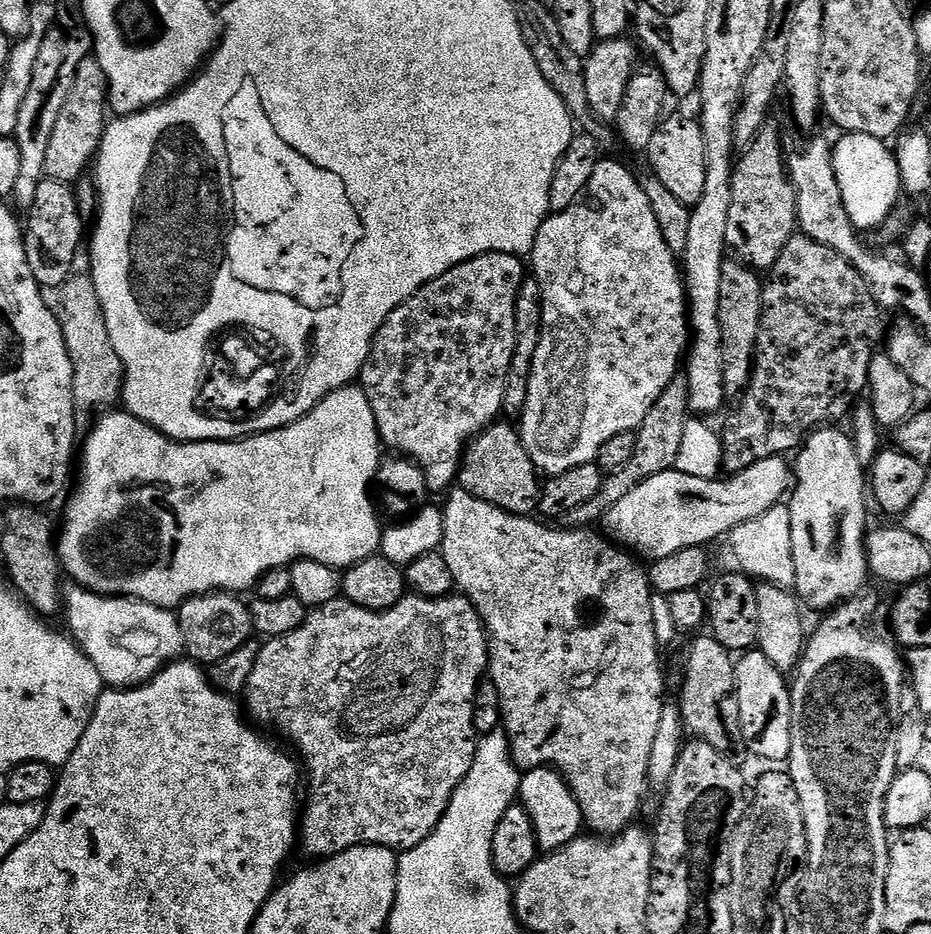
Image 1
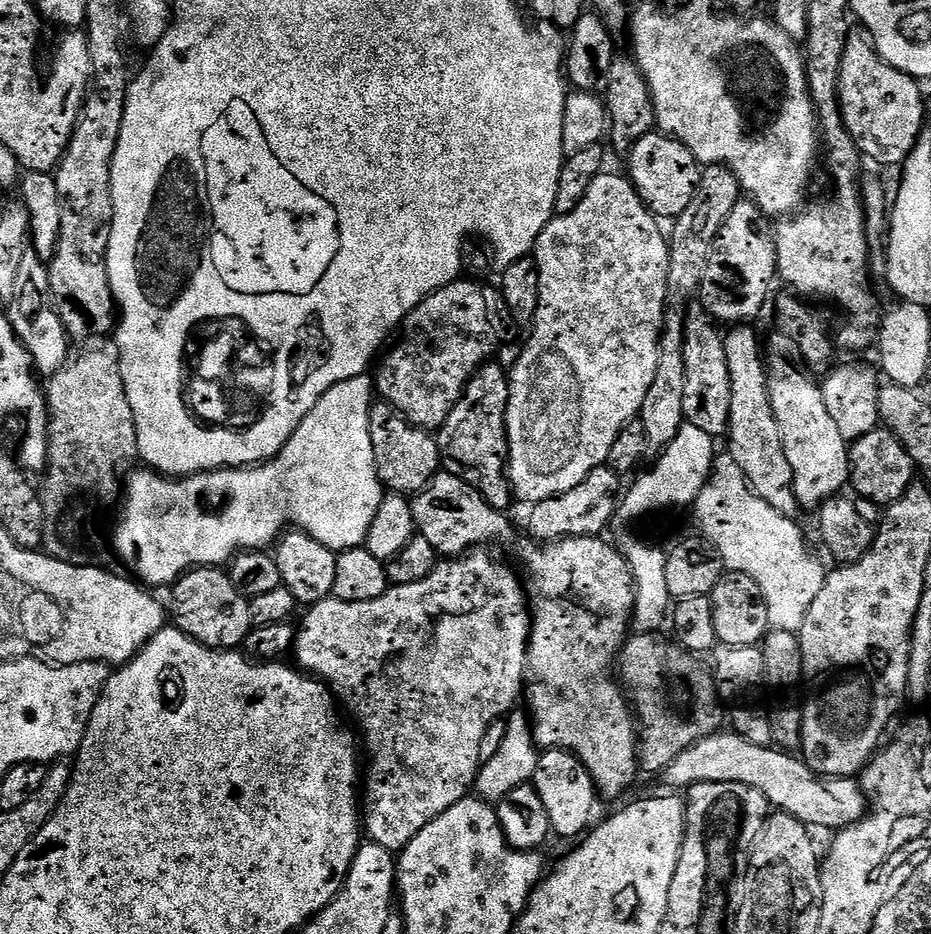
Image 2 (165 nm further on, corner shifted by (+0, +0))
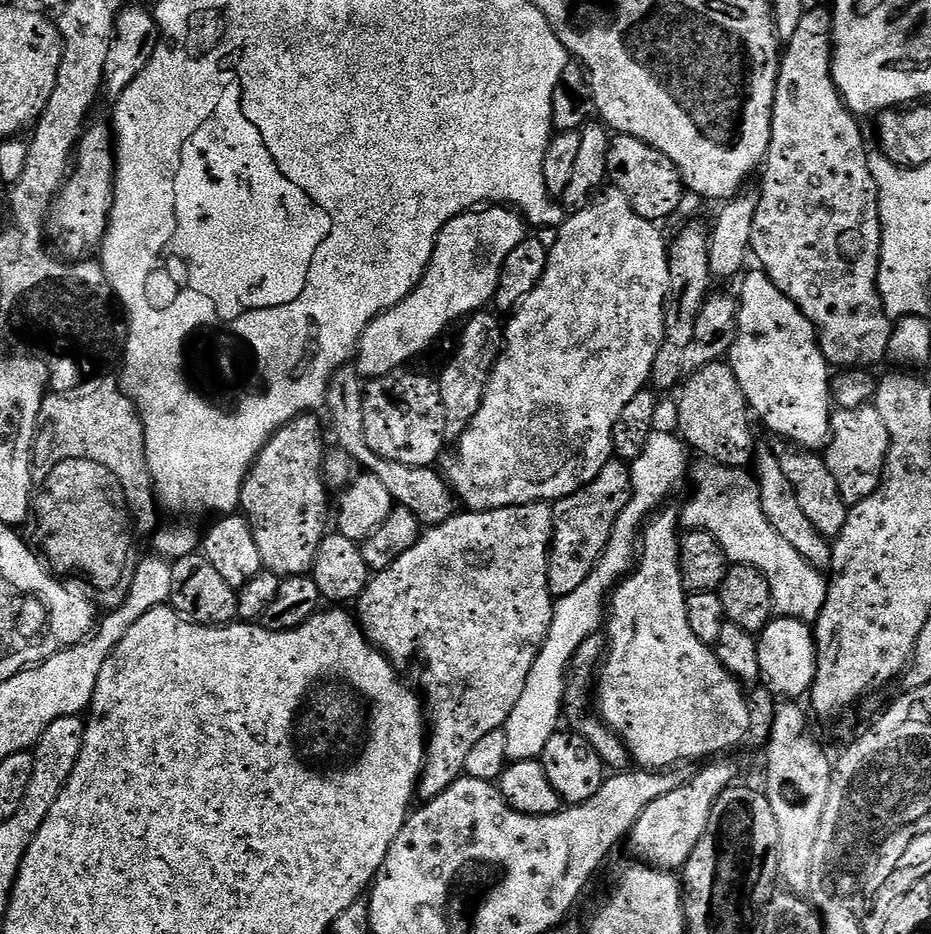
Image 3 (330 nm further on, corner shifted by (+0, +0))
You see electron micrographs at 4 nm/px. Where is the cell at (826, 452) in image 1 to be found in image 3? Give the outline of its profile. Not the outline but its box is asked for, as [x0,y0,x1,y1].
[726,271,834,449]

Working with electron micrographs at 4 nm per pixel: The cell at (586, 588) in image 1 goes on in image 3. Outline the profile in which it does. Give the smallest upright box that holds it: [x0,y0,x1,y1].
[326,366,458,525]

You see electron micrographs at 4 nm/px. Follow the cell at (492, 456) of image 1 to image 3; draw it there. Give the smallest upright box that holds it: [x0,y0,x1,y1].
[439,310,504,442]

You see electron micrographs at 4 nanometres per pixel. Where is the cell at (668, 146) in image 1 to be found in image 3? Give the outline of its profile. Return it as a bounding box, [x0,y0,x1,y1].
[607,134,686,222]

